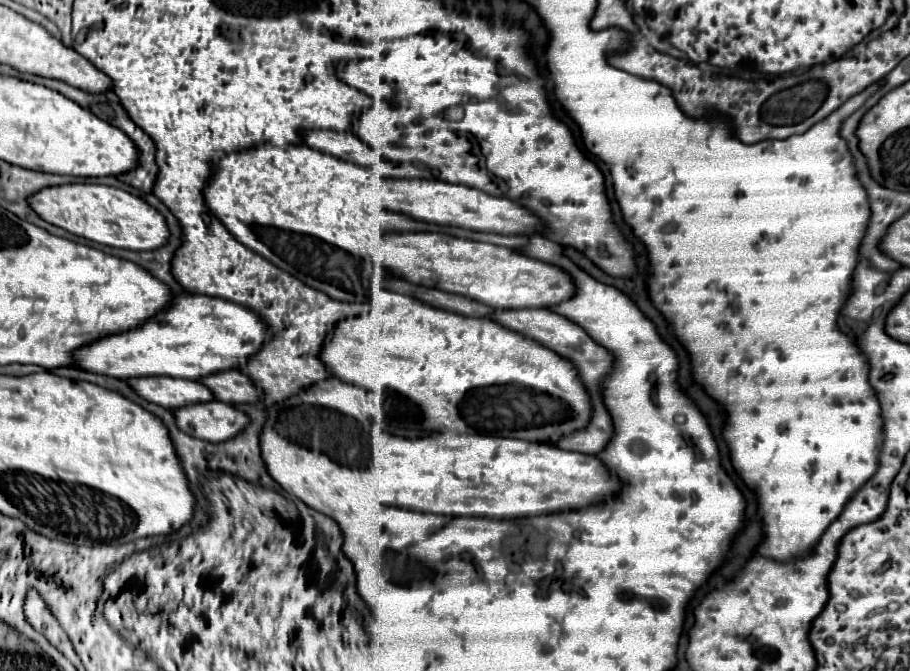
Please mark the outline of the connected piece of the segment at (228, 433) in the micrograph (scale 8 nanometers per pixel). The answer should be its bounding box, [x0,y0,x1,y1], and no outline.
[175,401,251,443]

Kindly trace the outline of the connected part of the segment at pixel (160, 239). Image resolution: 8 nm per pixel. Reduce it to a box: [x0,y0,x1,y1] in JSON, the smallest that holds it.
[29,183,169,251]

